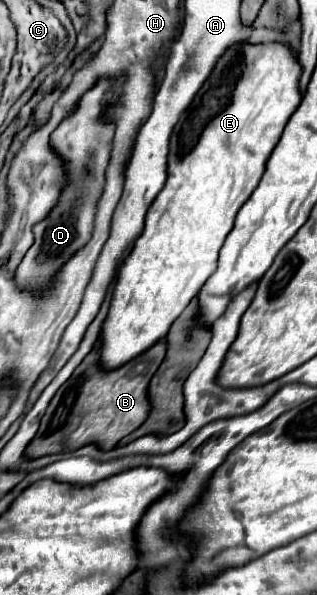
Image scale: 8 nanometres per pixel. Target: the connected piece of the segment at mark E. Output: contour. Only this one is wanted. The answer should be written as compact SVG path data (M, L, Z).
M279 41L237 43L223 53L187 111L179 117L169 141L167 183L149 207L143 233L119 269L109 313L101 325L101 341L105 341L101 361L105 361L105 369L117 369L117 365L125 365L125 361L145 353L153 341L161 341L161 337L169 333L169 325L173 325L185 311L185 305L189 305L217 269L219 249L233 229L237 211L259 185L273 147L301 105L299 79L301 63L293 47Z

